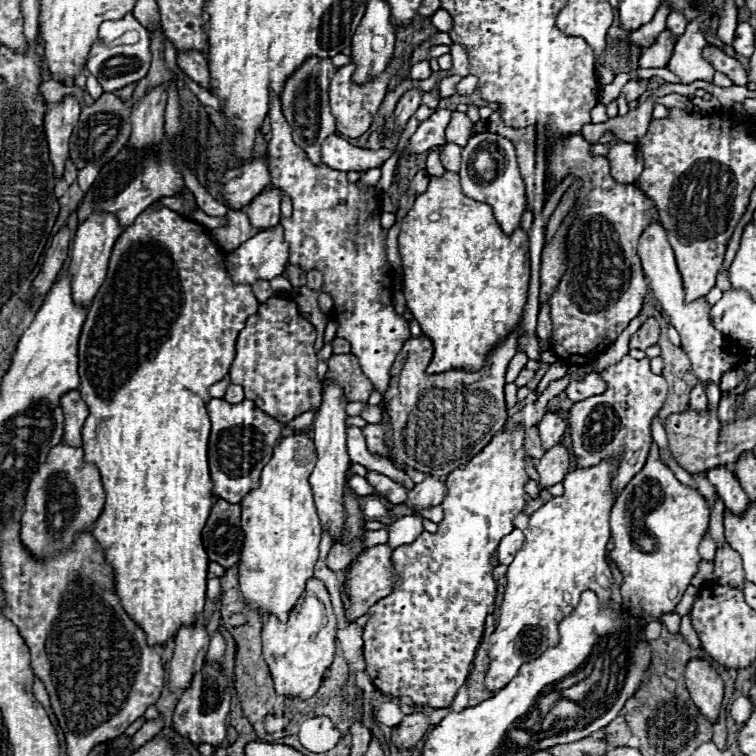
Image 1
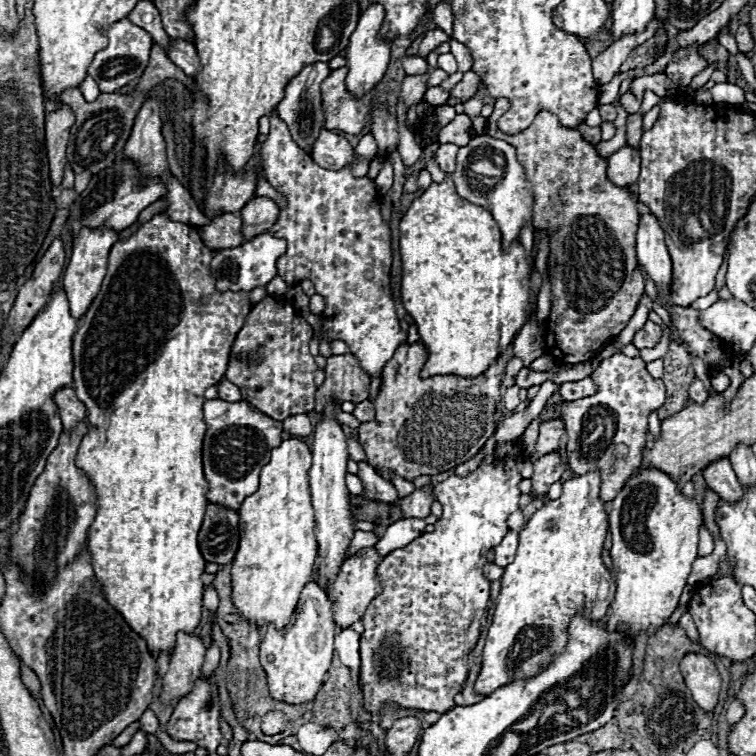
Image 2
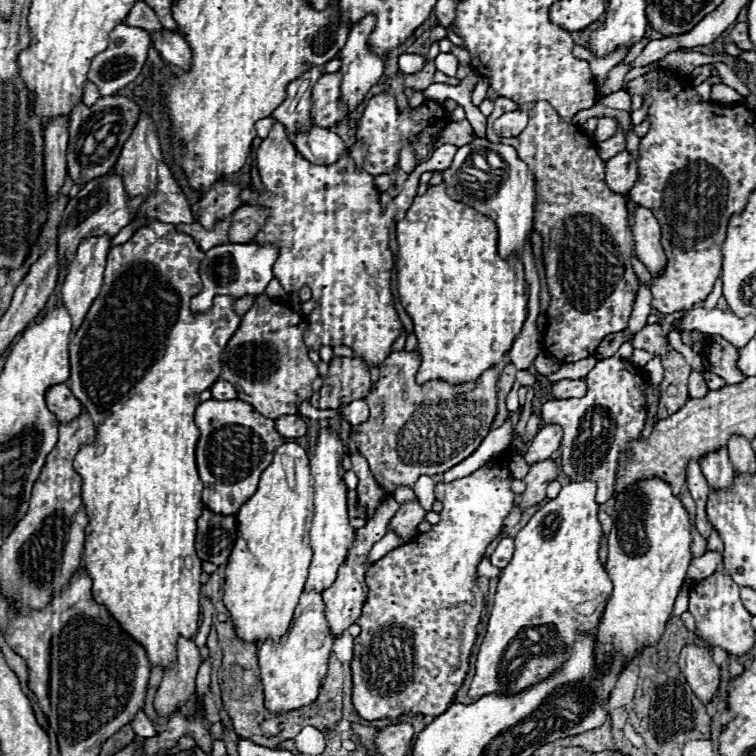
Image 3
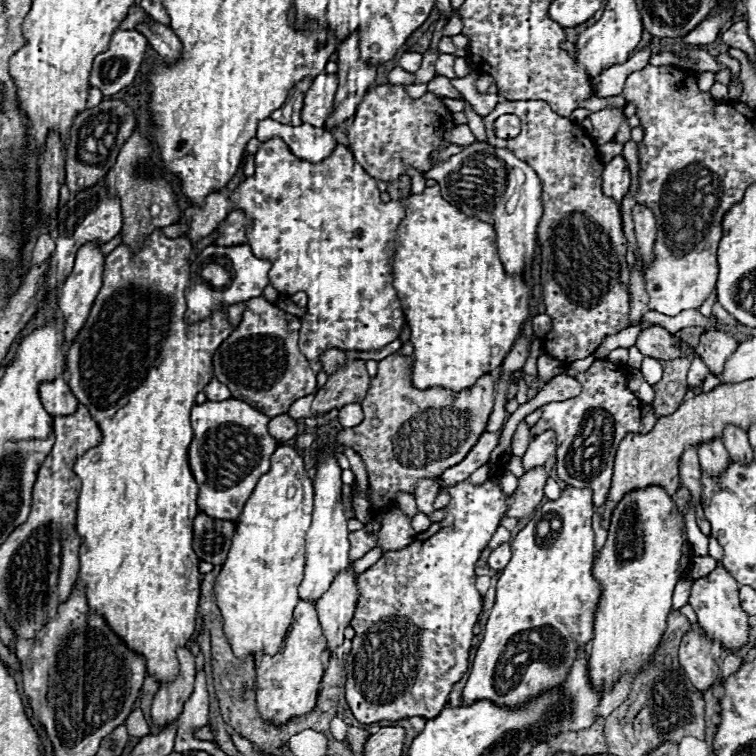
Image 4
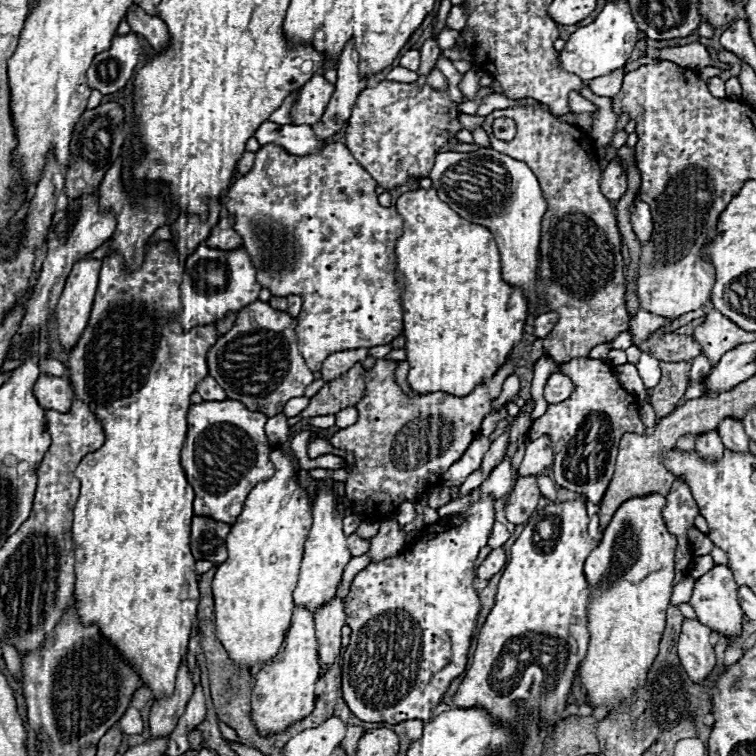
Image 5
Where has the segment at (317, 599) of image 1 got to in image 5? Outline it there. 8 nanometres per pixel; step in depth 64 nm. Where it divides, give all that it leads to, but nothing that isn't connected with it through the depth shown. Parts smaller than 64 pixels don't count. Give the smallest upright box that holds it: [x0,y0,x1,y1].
[250,606,320,736]

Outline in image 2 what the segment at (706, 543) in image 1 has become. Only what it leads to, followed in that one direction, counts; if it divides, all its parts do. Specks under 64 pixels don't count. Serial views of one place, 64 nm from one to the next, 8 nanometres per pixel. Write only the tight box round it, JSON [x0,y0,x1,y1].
[698,524,714,556]

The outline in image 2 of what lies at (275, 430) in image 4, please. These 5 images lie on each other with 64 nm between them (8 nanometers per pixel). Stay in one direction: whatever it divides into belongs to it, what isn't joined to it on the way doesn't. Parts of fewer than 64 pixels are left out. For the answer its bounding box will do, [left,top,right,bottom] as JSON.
[282,414,312,436]

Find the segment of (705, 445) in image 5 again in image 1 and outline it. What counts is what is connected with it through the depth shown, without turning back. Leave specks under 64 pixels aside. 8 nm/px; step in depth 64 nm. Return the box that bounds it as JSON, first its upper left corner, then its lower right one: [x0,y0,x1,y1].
[706,466,748,514]

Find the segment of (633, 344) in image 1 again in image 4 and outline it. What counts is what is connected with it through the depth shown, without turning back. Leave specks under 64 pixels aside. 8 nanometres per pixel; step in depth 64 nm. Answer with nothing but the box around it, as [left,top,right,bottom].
[636,326,688,360]

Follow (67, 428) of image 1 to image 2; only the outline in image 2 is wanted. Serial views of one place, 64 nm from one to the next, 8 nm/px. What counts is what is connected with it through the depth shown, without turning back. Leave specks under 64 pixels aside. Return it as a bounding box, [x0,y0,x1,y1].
[52,386,86,430]

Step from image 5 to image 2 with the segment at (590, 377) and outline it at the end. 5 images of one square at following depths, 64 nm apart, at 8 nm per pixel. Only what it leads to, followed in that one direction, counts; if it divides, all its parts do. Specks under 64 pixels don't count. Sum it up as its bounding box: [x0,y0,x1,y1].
[552,354,666,502]

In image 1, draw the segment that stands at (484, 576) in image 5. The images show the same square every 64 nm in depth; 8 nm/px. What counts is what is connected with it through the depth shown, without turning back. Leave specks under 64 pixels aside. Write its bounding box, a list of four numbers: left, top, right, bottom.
[496,530,524,566]

